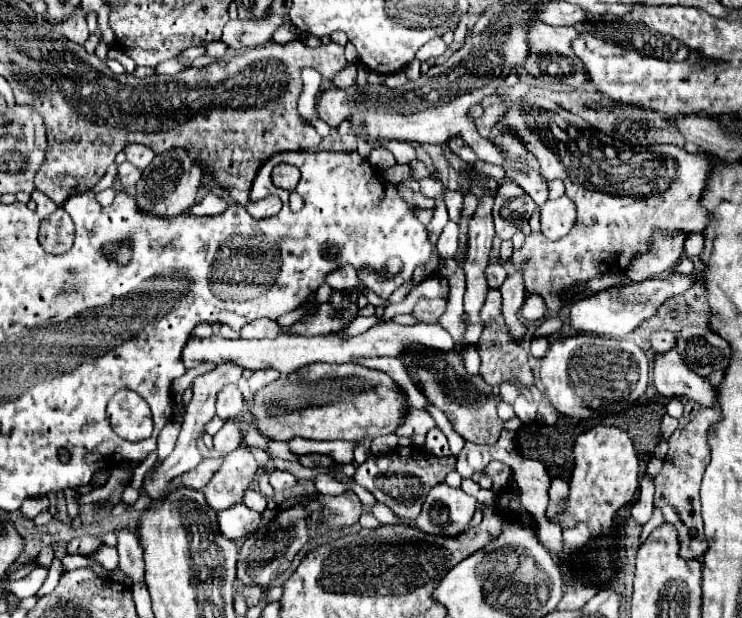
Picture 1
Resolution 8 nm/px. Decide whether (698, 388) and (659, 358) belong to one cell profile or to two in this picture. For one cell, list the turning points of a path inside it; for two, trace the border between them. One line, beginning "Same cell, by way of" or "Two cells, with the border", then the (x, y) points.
Same cell, by way of (675, 371)

